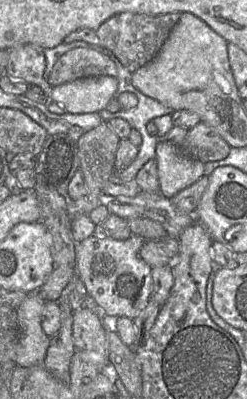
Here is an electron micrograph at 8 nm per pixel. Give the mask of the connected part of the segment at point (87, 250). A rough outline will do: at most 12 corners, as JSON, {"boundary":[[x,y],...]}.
{"boundary":[[144,239],[77,243],[76,273],[98,311],[136,318],[152,294]]}

